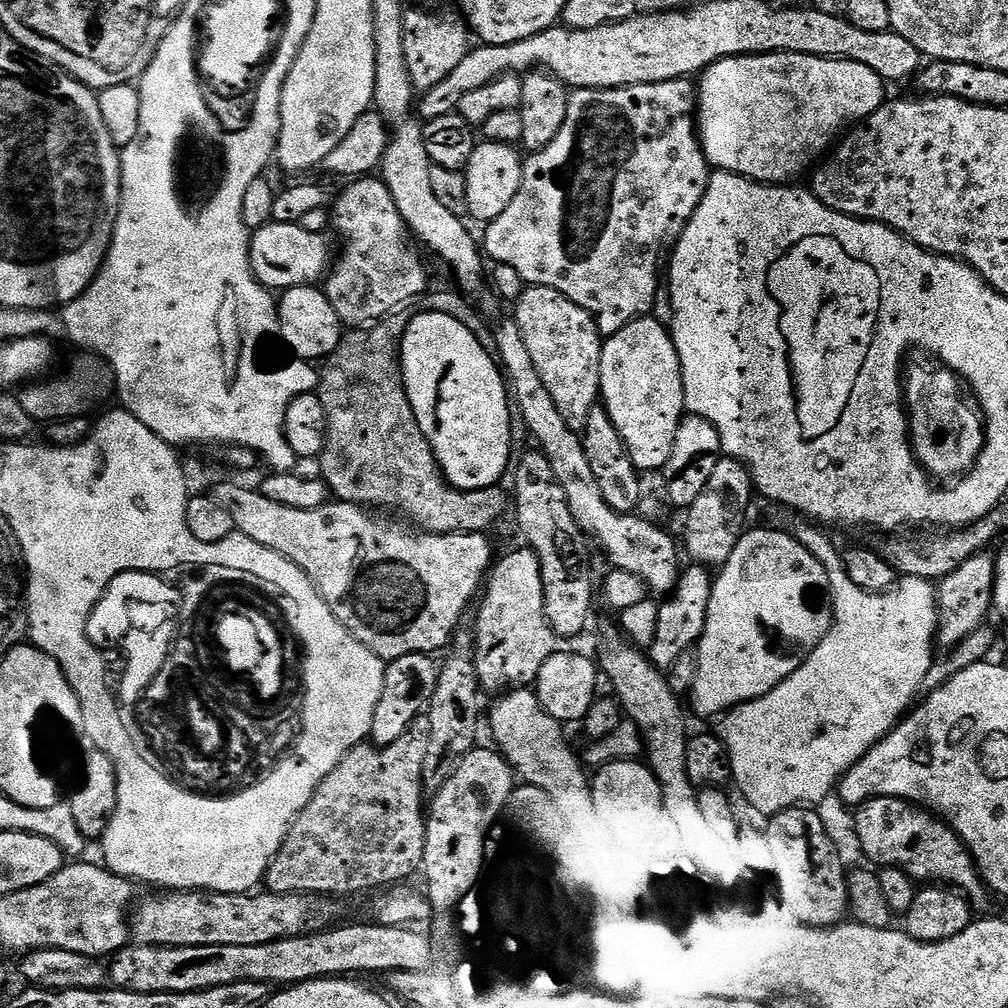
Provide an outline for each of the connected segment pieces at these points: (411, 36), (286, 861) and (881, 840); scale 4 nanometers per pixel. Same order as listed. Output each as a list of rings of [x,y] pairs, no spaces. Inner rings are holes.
[[[412,7],[405,11],[402,42],[406,46],[406,66],[417,93],[423,94],[438,86],[438,82],[442,82],[446,74],[450,74],[450,70],[454,70],[454,66],[458,66],[458,62],[462,62],[470,51],[470,29],[459,15],[456,16],[439,16],[436,12],[423,12],[420,8]]]
[[[421,714],[410,722],[406,734],[402,734],[398,742],[390,742],[385,748],[365,742],[350,749],[346,758],[322,778],[308,805],[296,815],[278,854],[264,873],[267,891],[341,898],[354,892],[368,892],[371,888],[384,890],[399,885],[399,880],[415,872],[417,875],[424,862],[426,846],[426,746],[430,746],[430,718]]]
[[[879,796],[868,800],[855,812],[860,848],[873,860],[873,865],[900,868],[917,882],[943,882],[963,892],[976,906],[987,902],[990,892],[973,861],[972,853],[943,819],[897,796]]]

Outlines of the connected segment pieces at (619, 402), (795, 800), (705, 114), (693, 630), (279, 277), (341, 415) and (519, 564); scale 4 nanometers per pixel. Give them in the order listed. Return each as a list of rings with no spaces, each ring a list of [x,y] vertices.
[[[646,315],[631,320],[622,330],[607,337],[600,349],[600,394],[602,407],[610,414],[614,430],[622,434],[622,442],[636,469],[644,474],[659,473],[670,458],[670,450],[674,450],[674,434],[678,434],[678,426],[686,415],[682,366],[671,331],[659,320]]]
[[[843,574],[830,575],[830,586],[834,597],[834,619],[832,629],[822,638],[822,642],[808,654],[808,657],[800,663],[798,670],[790,674],[781,684],[774,686],[762,698],[748,700],[739,704],[731,712],[723,717],[724,732],[722,739],[728,747],[728,757],[732,763],[732,780],[740,787],[740,792],[761,812],[765,818],[771,818],[777,812],[797,806],[820,806],[820,803],[828,795],[837,791],[842,777],[847,774],[852,765],[857,764],[873,746],[879,744],[897,724],[902,717],[913,707],[914,701],[921,695],[924,687],[924,679],[930,670],[934,653],[932,644],[938,640],[938,625],[940,623],[940,609],[936,606],[937,585],[931,580],[923,580],[921,576],[905,576],[897,583],[896,587],[888,592],[867,592],[859,588]]]
[[[761,52],[750,56],[727,56],[724,60],[714,62],[698,76],[698,135],[700,147],[704,149],[704,157],[707,158],[713,169],[721,172],[733,172],[739,176],[745,176],[747,180],[755,180],[761,184],[784,186],[795,181],[792,180],[795,176],[802,175],[804,171],[807,173],[837,143],[841,133],[859,124],[867,116],[874,115],[886,103],[884,88],[886,88],[885,80],[878,74],[874,74],[874,70],[870,70],[870,66],[862,66],[862,62],[831,60],[830,58],[798,54],[797,52]]]
[[[693,563],[691,567],[685,567],[681,571],[675,588],[665,599],[669,600],[663,601],[658,610],[658,634],[650,646],[650,659],[661,670],[675,668],[677,660],[688,654],[688,651],[691,653],[699,645],[700,636],[704,633],[714,576],[703,564]]]
[[[273,222],[257,228],[251,233],[248,242],[248,257],[252,263],[252,273],[255,274],[256,280],[269,290],[315,285],[330,268],[328,238],[322,232],[302,230],[300,223],[277,224]]]
[[[345,331],[340,337],[340,345],[323,361],[319,369],[318,395],[322,410],[326,410],[326,438],[318,457],[318,465],[320,464],[321,472],[319,475],[328,485],[329,493],[337,501],[346,504],[378,504],[382,508],[397,508],[402,515],[413,520],[411,523],[417,529],[434,532],[437,536],[445,536],[451,532],[487,533],[488,527],[507,508],[509,511],[509,493],[504,493],[500,486],[464,492],[445,480],[430,442],[426,434],[422,434],[418,418],[414,418],[410,398],[404,392],[404,371],[400,368],[397,349],[364,348],[364,336],[360,332],[363,331]]]
[[[519,547],[495,561],[478,600],[480,609],[476,612],[476,678],[481,689],[488,691],[489,688],[492,692],[497,691],[496,693],[513,686],[531,685],[538,670],[546,666],[546,658],[550,658],[558,650],[557,634],[546,618],[542,566],[531,548]]]

